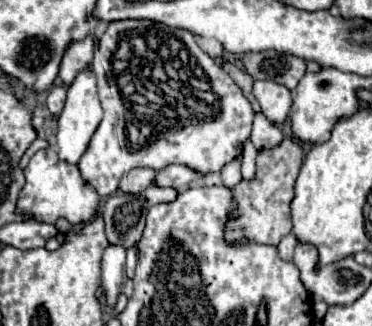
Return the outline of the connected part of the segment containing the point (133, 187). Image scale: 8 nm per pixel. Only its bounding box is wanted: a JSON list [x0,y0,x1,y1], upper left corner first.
[120,168,156,194]

